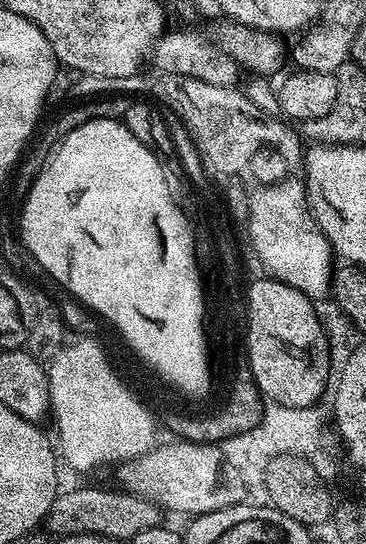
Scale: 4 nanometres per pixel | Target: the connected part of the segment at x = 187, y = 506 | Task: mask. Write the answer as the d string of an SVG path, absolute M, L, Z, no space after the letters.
M182 439L172 443L157 443L137 460L119 465L120 480L124 483L121 485L136 496L155 500L161 509L189 512L192 518L243 504L249 499L248 484L243 474L230 461L224 460L225 453L217 445L194 444Z

